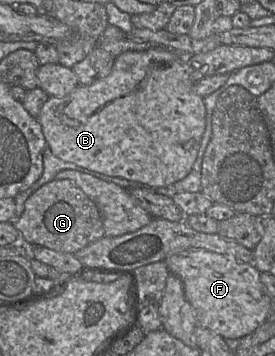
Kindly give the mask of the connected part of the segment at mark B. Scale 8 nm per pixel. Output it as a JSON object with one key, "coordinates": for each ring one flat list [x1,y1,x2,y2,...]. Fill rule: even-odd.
{"coordinates":[[153,45,144,51,125,51,115,57,112,70,105,78,97,80,90,85,78,85,71,93,64,97,49,96,37,119,52,154,65,162,71,162,107,176,121,177,139,182,150,188,168,187,185,178,192,170,198,156,198,150,206,126,204,98,194,92,194,84,196,82,191,80,192,68,189,65,189,59,192,55,177,52,159,45]]}

